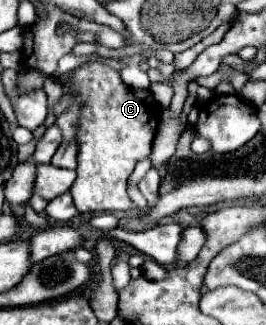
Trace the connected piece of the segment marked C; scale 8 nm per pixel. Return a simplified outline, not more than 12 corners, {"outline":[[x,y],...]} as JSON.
{"outline":[[101,63],[75,69],[79,213],[127,213],[159,105]]}

